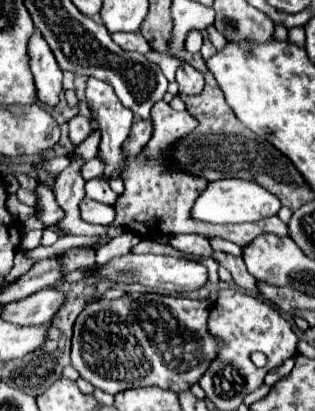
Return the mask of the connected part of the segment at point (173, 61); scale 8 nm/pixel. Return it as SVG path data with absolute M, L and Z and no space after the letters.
M151 49L145 57L149 62L157 64L167 80L173 82L175 80L175 74L177 69L184 63L176 57L170 57L167 55L160 54L156 50Z

